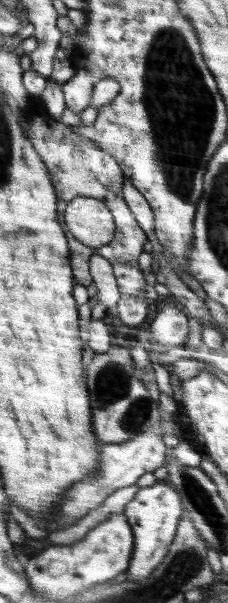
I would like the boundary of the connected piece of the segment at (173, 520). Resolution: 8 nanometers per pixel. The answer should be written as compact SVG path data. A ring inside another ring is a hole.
M166 480L158 481L155 485L146 488L140 488L134 499L125 507L124 513L136 539L135 551L131 554L131 560L126 569L126 581L139 583L139 581L145 581L151 575L151 571L155 570L167 555L169 546L173 543L179 520L185 511L181 506L179 494Z

